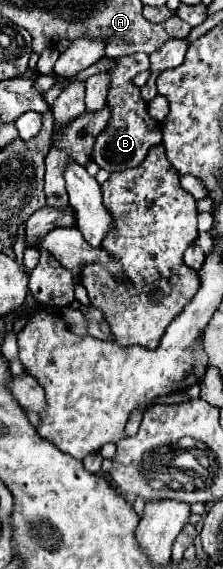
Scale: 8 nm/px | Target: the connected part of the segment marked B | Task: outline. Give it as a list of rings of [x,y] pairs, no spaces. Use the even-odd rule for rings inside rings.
[[[135,53],[123,59],[117,59],[117,65],[109,69],[111,89],[107,95],[107,105],[111,107],[111,121],[107,129],[97,137],[93,147],[93,161],[109,173],[123,171],[143,163],[147,155],[147,147],[161,143],[161,125],[155,119],[151,119],[151,115],[147,113],[147,103],[139,95],[139,87],[131,83],[131,77],[147,69],[149,69],[149,55],[145,53]]]

